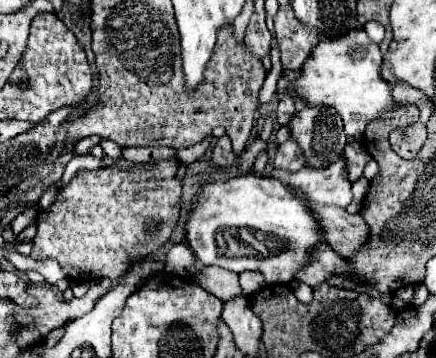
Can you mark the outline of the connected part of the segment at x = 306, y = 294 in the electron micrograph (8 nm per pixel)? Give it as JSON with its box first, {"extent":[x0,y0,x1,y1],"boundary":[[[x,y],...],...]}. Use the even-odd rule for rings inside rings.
{"extent":[292,281,312,303],"boundary":[[[296,281],[296,283],[292,283],[292,291],[294,291],[294,295],[296,295],[302,303],[312,301],[312,287],[308,287],[308,285]]]}

